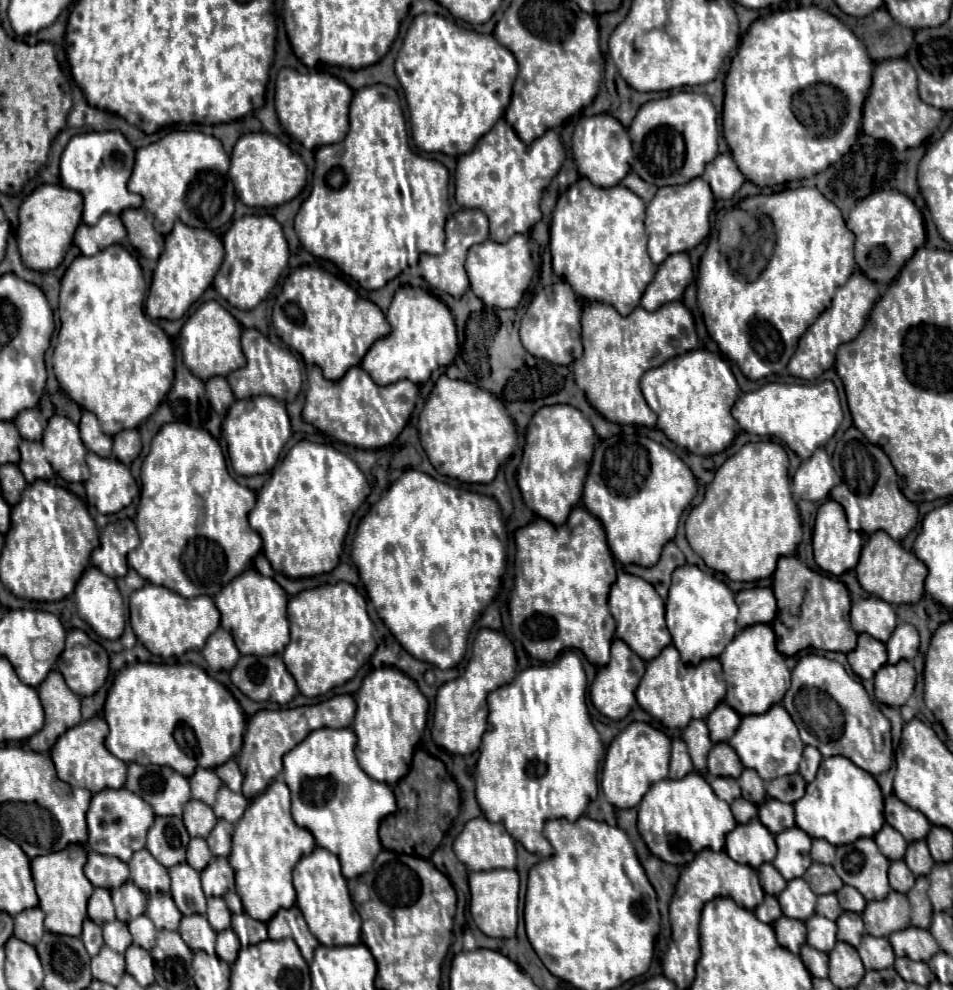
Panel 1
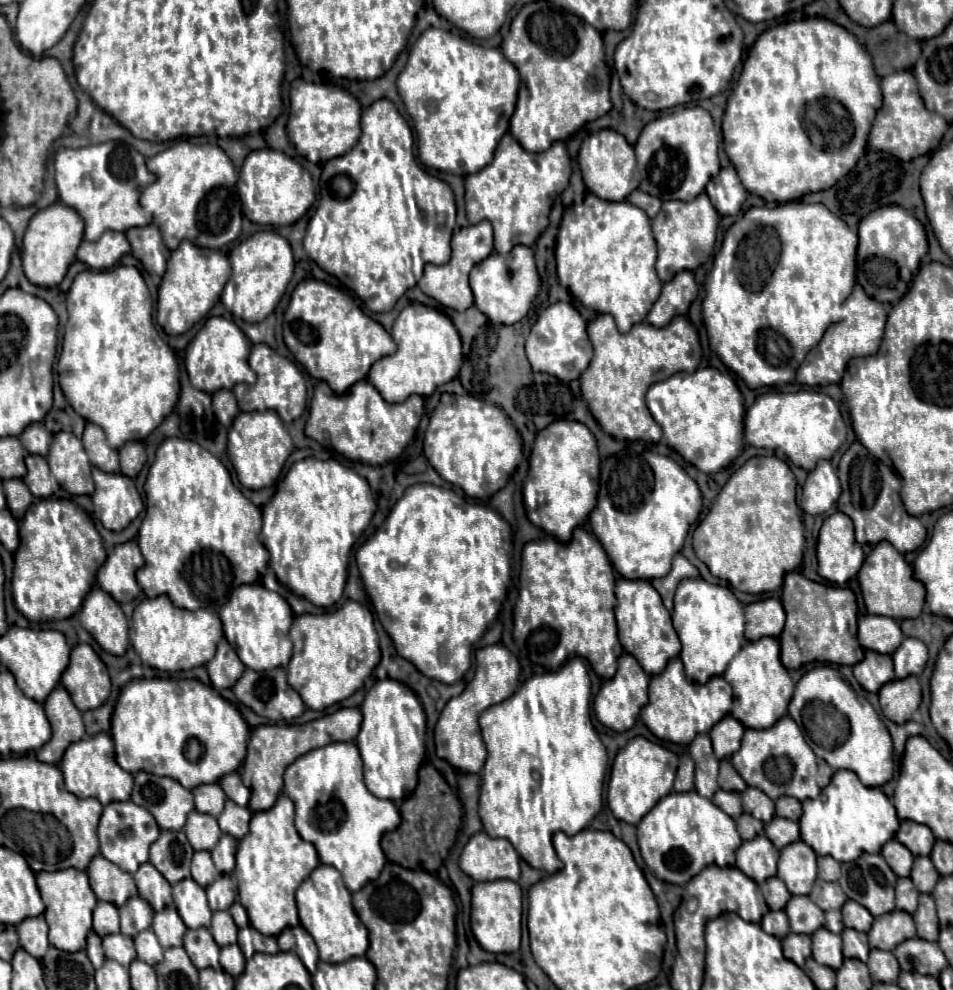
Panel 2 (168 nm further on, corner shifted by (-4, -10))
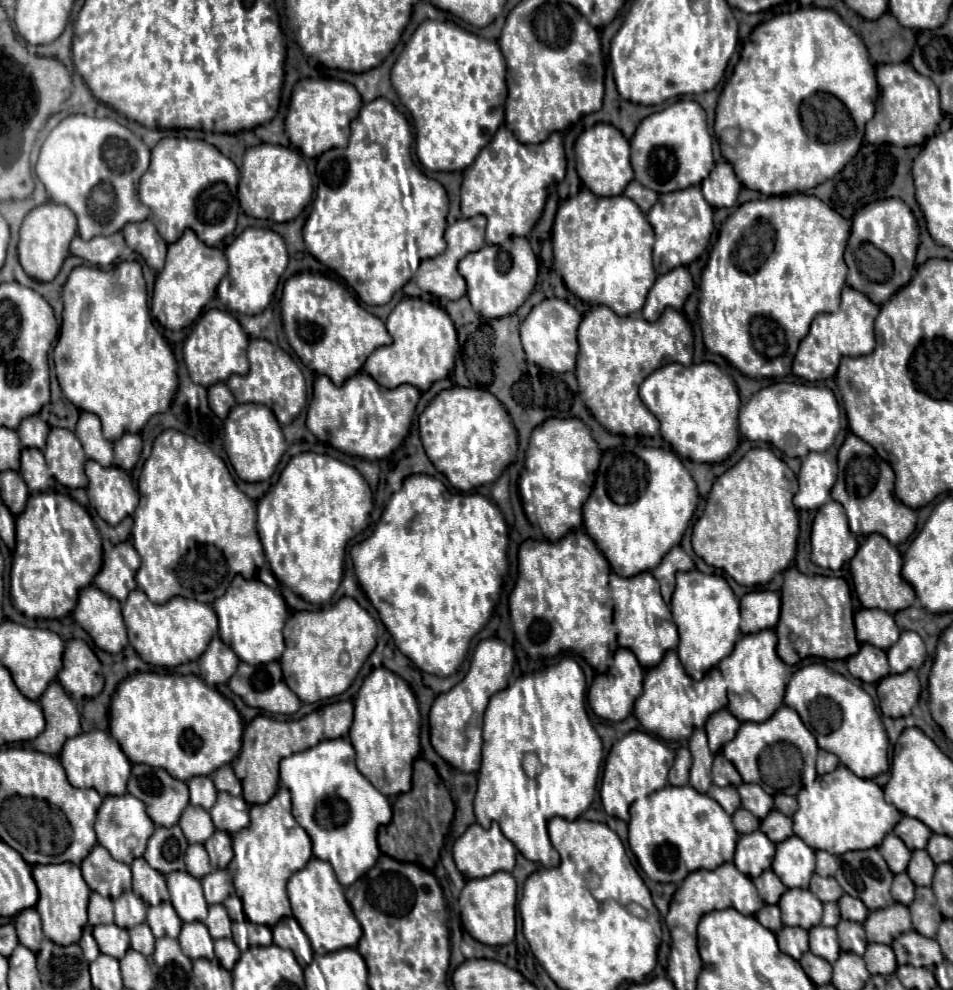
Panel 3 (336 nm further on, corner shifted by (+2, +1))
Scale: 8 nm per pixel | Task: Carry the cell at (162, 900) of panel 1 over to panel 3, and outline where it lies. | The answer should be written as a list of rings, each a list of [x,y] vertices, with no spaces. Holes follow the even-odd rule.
[[[165,902],[165,904],[159,904],[159,906],[151,906],[147,910],[147,924],[149,924],[155,938],[163,938],[163,936],[177,938],[183,922],[177,916],[171,902]]]

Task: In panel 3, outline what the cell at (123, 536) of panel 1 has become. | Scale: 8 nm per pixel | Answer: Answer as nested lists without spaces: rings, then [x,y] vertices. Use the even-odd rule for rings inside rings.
[[[129,540],[121,542],[113,546],[109,552],[105,552],[103,568],[95,576],[93,584],[101,588],[101,592],[117,598],[119,602],[125,602],[129,592],[137,588],[135,572],[139,570],[139,564],[141,560],[133,544]]]

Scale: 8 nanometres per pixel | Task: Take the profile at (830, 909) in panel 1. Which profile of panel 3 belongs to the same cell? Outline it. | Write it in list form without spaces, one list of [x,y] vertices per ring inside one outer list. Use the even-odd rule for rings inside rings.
[[[825,904],[825,912],[823,912],[821,924],[825,924],[825,926],[837,926],[839,920],[841,920],[841,916],[839,916],[837,904]]]

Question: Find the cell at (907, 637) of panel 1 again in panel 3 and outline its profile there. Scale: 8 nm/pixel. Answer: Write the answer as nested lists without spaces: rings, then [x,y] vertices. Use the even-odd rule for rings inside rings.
[[[901,632],[901,640],[887,650],[891,674],[919,670],[925,662],[925,644],[917,632]]]

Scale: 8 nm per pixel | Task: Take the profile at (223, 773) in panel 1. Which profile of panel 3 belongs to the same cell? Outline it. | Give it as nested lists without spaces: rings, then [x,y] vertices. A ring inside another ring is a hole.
[[[221,766],[217,772],[211,774],[211,780],[213,780],[213,784],[215,784],[217,790],[229,792],[233,796],[241,796],[241,782],[233,774],[231,766]]]

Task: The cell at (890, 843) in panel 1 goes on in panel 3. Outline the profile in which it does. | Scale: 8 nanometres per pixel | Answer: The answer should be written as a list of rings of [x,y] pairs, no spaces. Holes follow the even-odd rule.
[[[895,834],[885,836],[883,844],[881,844],[877,850],[881,852],[881,856],[885,856],[885,862],[889,864],[889,870],[891,870],[893,874],[901,874],[901,872],[907,870],[911,850],[905,848],[905,844],[903,844]]]

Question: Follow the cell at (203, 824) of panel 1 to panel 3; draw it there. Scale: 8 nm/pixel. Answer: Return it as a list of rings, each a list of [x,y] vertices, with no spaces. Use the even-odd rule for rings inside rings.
[[[193,806],[185,808],[179,820],[179,826],[185,832],[185,838],[189,840],[189,844],[203,844],[215,832],[209,812],[205,812],[203,808],[193,808]]]

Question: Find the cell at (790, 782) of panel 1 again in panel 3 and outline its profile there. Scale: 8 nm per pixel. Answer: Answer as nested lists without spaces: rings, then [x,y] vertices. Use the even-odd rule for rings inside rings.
[[[777,794],[775,796],[775,808],[779,812],[783,812],[785,816],[793,816],[793,812],[797,810],[797,800],[793,796],[785,796],[785,794]]]

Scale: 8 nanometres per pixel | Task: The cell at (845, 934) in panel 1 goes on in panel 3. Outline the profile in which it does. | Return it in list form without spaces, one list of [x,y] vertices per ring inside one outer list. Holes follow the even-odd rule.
[[[841,920],[837,924],[837,934],[839,934],[839,946],[843,952],[855,952],[855,954],[863,956],[863,952],[867,948],[863,924],[857,924],[851,920]]]

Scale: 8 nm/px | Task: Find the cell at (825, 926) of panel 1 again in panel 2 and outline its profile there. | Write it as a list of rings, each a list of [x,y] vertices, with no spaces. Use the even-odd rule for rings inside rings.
[[[821,927],[811,935],[811,939],[813,939],[813,959],[831,969],[839,969],[843,963],[841,937]]]

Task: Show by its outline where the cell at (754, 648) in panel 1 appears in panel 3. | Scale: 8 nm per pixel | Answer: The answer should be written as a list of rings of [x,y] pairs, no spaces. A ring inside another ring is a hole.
[[[761,630],[757,634],[745,634],[735,644],[731,656],[721,660],[721,674],[729,682],[729,712],[741,722],[765,722],[783,704],[787,666],[777,656],[777,634],[773,630]]]

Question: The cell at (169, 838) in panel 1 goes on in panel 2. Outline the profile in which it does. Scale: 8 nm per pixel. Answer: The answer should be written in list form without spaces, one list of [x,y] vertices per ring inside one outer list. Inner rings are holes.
[[[161,831],[159,839],[151,845],[149,851],[149,861],[171,885],[191,875],[191,857],[193,847],[189,845],[185,831]]]

